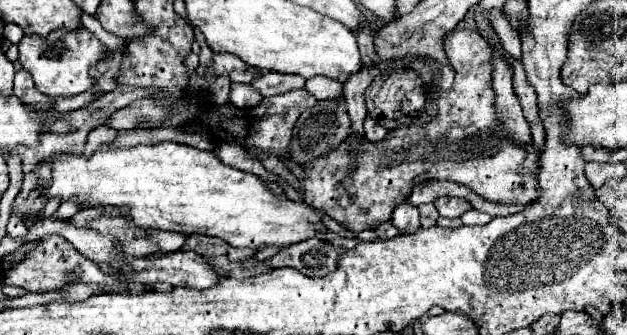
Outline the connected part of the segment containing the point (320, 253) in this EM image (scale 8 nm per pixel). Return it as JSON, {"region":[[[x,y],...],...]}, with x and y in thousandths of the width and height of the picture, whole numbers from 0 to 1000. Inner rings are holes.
{"region":[[[486,716],[470,734],[451,740],[423,788],[429,800],[474,800],[486,824],[522,824],[537,800],[541,740],[531,728],[515,728],[512,716]]]}

